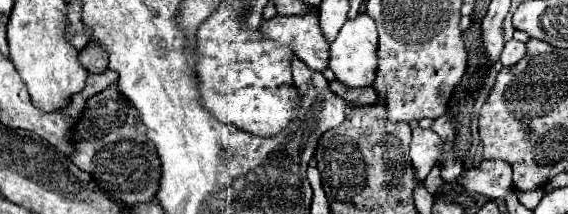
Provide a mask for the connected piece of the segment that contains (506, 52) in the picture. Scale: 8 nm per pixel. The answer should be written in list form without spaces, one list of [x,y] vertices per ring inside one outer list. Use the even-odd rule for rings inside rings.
[[[507,40],[505,46],[503,46],[503,52],[501,52],[499,62],[501,62],[503,66],[513,66],[513,64],[517,64],[523,56],[525,56],[525,44],[523,44],[523,42],[517,42],[517,40]]]

